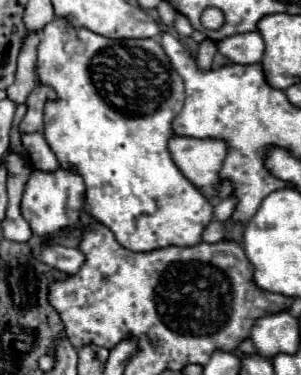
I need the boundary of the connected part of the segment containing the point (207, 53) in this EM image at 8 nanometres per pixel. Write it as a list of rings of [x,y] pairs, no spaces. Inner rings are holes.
[[[204,40],[204,42],[200,42],[200,50],[198,50],[198,68],[200,70],[210,70],[210,66],[212,66],[212,58],[214,58],[214,54],[216,54],[216,42],[212,42],[212,40]]]

